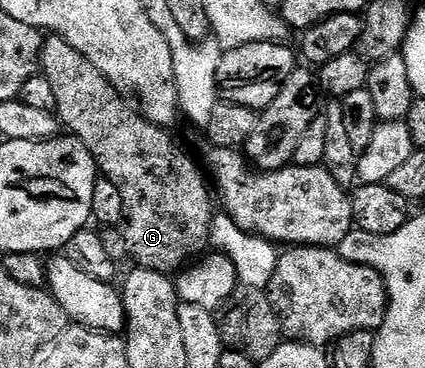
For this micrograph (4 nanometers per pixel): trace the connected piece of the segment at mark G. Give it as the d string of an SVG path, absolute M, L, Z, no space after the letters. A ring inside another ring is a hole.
M48 35L44 39L41 75L49 78L49 87L57 98L54 113L58 116L60 125L91 151L96 169L109 182L113 182L117 190L121 190L121 202L125 202L125 219L121 231L128 257L132 261L135 259L134 263L140 268L168 274L178 273L196 258L202 257L211 243L213 192L200 165L196 161L195 165L171 141L172 133L168 129L158 128L140 112L136 112L107 81L105 74L101 74L101 70L97 70L97 66L93 66L93 62L89 62L85 54L81 54L81 50L73 50L73 46L69 46L59 36Z

